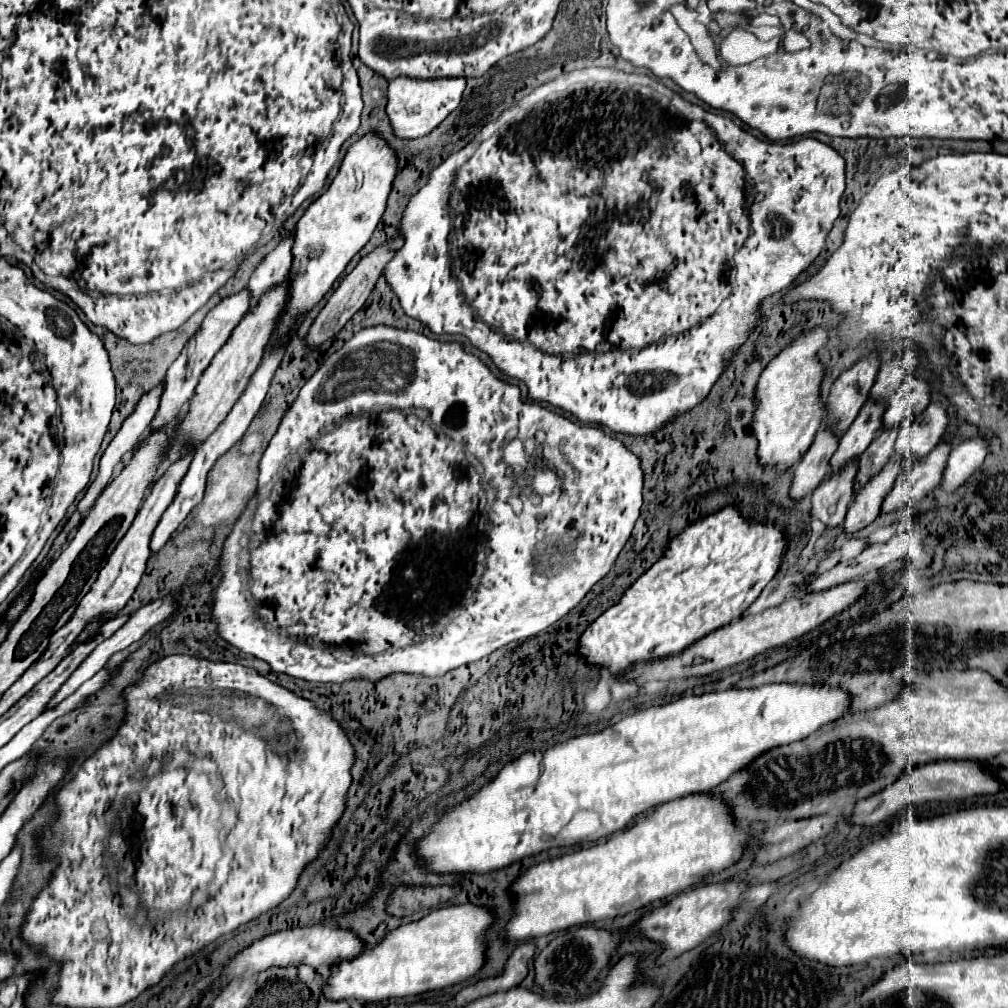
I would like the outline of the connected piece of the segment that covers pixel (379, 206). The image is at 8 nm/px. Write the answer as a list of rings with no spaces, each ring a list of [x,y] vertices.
[[[368,133],[348,149],[328,191],[320,195],[298,221],[296,239],[292,245],[292,267],[288,273],[288,299],[284,311],[280,313],[278,327],[266,345],[268,351],[286,347],[290,343],[308,311],[320,303],[320,299],[332,289],[334,281],[342,275],[350,259],[370,241],[386,209],[386,199],[394,177],[396,159],[392,157],[392,149],[388,149],[386,141],[376,133]]]

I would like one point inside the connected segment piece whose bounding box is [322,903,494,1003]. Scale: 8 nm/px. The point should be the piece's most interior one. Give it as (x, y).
(447, 946)

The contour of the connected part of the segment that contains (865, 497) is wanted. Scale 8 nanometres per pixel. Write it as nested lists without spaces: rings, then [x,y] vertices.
[[[896,455],[892,461],[888,461],[884,465],[884,469],[880,473],[870,477],[870,481],[866,485],[856,489],[854,499],[846,513],[846,521],[842,525],[844,531],[856,533],[880,515],[882,501],[890,493],[898,473],[902,471],[902,463],[904,463],[904,459],[900,459],[900,455]]]

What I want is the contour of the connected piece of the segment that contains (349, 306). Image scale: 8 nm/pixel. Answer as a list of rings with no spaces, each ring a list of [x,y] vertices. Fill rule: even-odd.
[[[396,231],[396,233],[392,235],[392,239],[388,239],[386,243],[382,243],[380,247],[376,247],[372,253],[368,253],[366,257],[362,257],[362,259],[358,261],[358,265],[354,267],[354,271],[348,273],[348,275],[342,279],[342,283],[338,285],[338,289],[332,293],[332,297],[328,299],[328,303],[324,305],[324,309],[320,311],[320,315],[316,317],[316,321],[312,323],[310,333],[308,333],[308,341],[312,341],[312,345],[320,345],[320,341],[326,341],[328,337],[334,337],[334,335],[346,325],[346,321],[348,321],[358,309],[362,309],[362,305],[366,303],[368,295],[372,293],[372,289],[374,289],[378,277],[382,275],[386,263],[394,257],[396,249],[400,249],[402,245],[404,245],[404,239],[402,239],[400,231]]]

